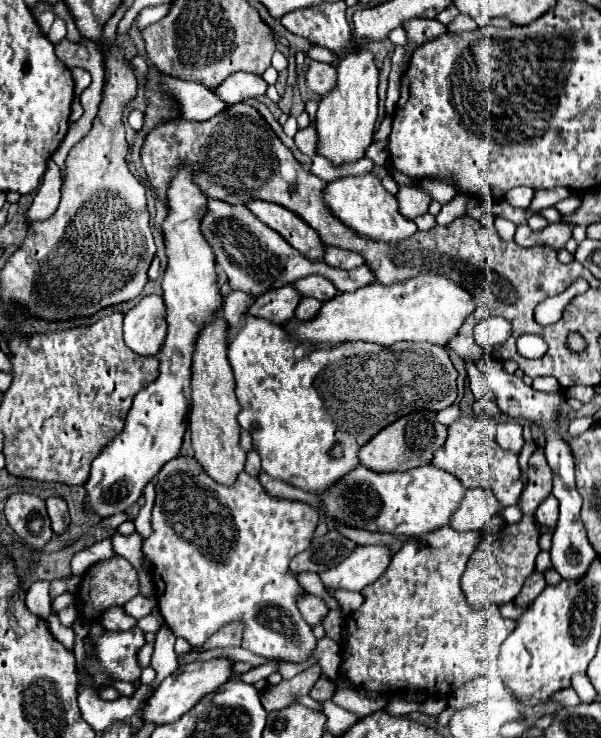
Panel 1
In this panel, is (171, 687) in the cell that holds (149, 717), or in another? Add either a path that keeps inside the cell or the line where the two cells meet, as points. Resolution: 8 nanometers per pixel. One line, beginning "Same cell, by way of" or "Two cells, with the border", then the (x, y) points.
Same cell, by way of (158, 702)

